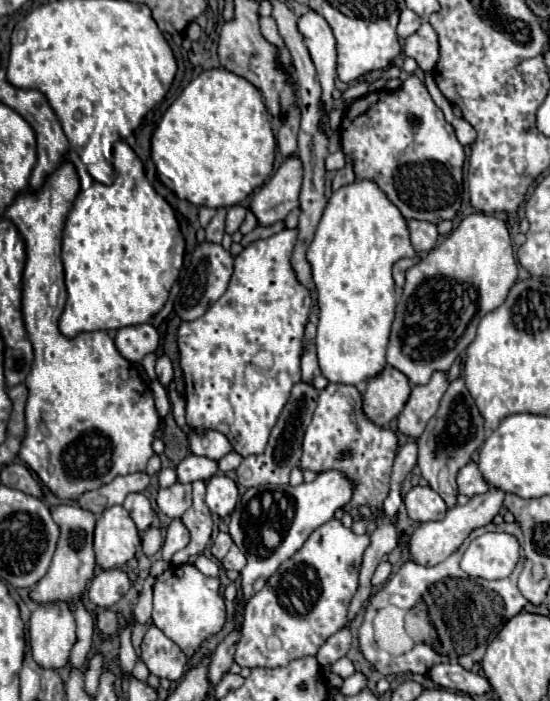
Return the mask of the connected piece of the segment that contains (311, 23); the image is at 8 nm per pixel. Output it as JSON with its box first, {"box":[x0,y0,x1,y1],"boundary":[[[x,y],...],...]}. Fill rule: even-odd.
{"box":[296,9,336,111],"boundary":[[[312,9],[300,15],[296,27],[304,35],[304,43],[310,51],[310,57],[316,65],[318,79],[322,85],[322,101],[330,111],[334,105],[332,91],[334,91],[334,79],[336,79],[336,41],[334,41],[332,29],[326,23],[326,19]]]}

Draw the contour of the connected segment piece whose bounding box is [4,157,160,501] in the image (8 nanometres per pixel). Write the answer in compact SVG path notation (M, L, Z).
M66 157L66 161L60 165L58 171L54 171L46 183L42 185L40 191L36 193L24 193L20 197L16 197L16 201L4 211L4 217L10 219L16 227L18 227L18 233L20 237L24 239L24 247L26 247L26 267L24 267L24 275L22 275L22 317L24 317L24 327L26 327L26 333L28 333L28 339L34 347L34 363L32 363L32 371L30 375L26 377L26 389L28 389L28 401L26 401L26 433L24 433L24 441L22 441L22 447L20 447L20 453L18 457L40 477L40 481L58 497L58 499L68 499L68 501L76 501L82 493L88 493L88 491L94 491L94 489L100 489L102 485L110 483L114 477L118 475L128 475L128 473L136 473L136 471L144 471L146 469L146 463L148 459L154 455L154 449L152 449L152 441L156 439L156 431L158 431L158 413L156 413L156 407L154 407L154 397L152 397L152 391L142 383L136 367L126 361L114 341L108 337L106 331L94 331L94 333L78 333L76 337L64 337L58 329L58 317L62 313L62 305L66 301L66 285L62 281L62 259L60 259L60 247L62 247L62 225L72 209L72 203L76 199L80 191L80 181L78 181L78 175L76 175L76 169L72 165L72 161Z

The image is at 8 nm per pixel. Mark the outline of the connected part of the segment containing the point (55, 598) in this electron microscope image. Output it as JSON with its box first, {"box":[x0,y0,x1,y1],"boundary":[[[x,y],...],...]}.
{"box":[30,505,96,609],"boundary":[[[58,505],[52,509],[52,517],[60,527],[58,547],[56,547],[56,553],[52,557],[48,573],[30,589],[30,599],[34,603],[40,603],[40,605],[64,601],[70,605],[70,609],[74,609],[74,605],[72,605],[74,597],[84,595],[86,585],[92,579],[94,567],[96,567],[94,547],[92,547],[96,517],[94,517],[94,513],[90,513],[78,505]]]}

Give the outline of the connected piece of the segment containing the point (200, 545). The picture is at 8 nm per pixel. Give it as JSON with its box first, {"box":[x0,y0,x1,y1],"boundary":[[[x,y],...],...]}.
{"box":[172,481,212,565],"boundary":[[[194,481],[194,491],[192,491],[192,507],[182,515],[184,525],[190,529],[190,543],[188,547],[184,547],[182,551],[174,553],[172,563],[174,565],[184,565],[188,563],[188,559],[192,555],[198,555],[200,551],[204,551],[204,547],[210,541],[210,533],[212,533],[212,517],[210,517],[210,509],[204,503],[204,481]]]}

